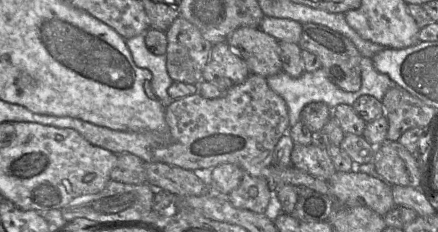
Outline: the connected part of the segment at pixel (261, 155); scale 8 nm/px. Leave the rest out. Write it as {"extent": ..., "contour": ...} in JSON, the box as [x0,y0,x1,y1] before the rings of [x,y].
{"extent":[155,74,289,214],"contour":[[[250,74],[242,84],[228,89],[223,97],[208,99],[198,92],[166,105],[165,119],[172,143],[155,148],[155,162],[181,167],[202,175],[214,167],[231,163],[242,170],[239,186],[227,195],[238,209],[264,214],[271,198],[266,170],[279,139],[289,131],[285,100],[271,90],[266,78]]]}

